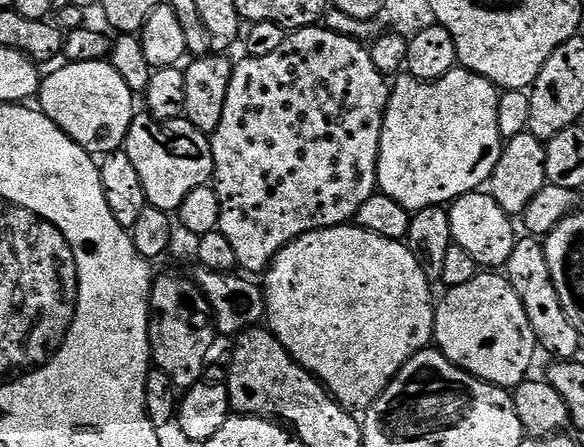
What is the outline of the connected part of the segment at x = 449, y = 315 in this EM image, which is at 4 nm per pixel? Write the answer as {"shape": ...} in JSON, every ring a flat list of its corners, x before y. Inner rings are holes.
{"shape":[[483,270,465,282,465,286,447,288,444,293,443,301,440,299,435,306,433,340,438,351,458,368,498,388,513,390,528,379,530,372,527,371,537,353,535,335,533,326,529,326,525,306,521,306,521,298,517,298,506,275]]}

